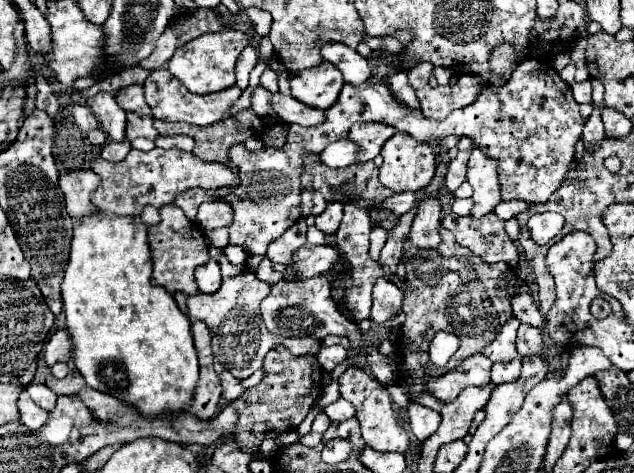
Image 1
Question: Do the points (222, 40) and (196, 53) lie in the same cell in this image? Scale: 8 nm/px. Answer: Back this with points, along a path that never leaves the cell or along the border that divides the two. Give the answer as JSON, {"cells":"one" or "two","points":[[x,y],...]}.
{"cells":"one","points":[[207,46]]}

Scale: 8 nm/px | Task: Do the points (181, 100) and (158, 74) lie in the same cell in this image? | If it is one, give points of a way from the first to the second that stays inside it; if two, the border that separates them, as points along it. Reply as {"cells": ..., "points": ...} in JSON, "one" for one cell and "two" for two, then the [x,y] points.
{"cells":"one","points":[[179,100]]}

